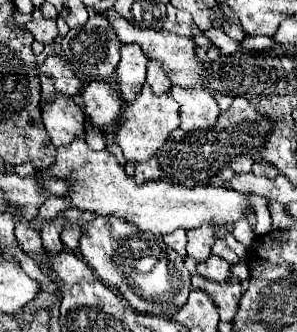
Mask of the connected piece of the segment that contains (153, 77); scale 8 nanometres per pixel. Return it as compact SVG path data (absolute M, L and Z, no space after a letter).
M153 61L147 63L147 83L151 85L151 91L155 95L163 95L165 91L169 91L171 83L169 83L165 71L161 69L161 63L153 63Z

